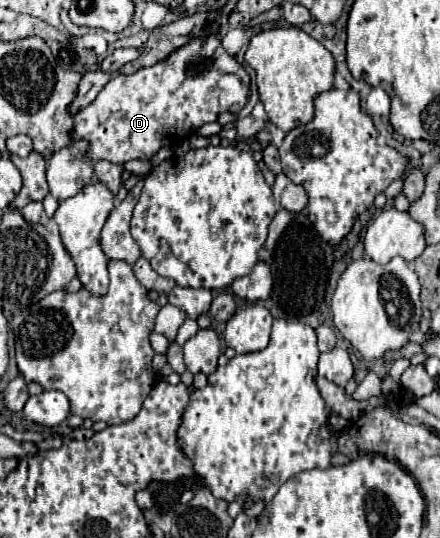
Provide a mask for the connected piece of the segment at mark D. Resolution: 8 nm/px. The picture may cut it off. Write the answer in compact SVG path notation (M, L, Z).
M208 36L204 40L192 40L186 46L172 52L166 60L150 66L140 68L134 74L116 74L112 80L102 88L102 92L96 96L96 100L80 110L74 116L74 138L86 138L90 142L88 158L92 162L98 160L110 160L124 164L128 160L140 158L148 160L152 158L162 146L176 146L178 142L186 140L188 134L196 132L206 122L216 122L220 112L240 112L248 100L250 90L250 76L248 72L234 60L234 56L226 54L226 50L220 44L218 36Z

